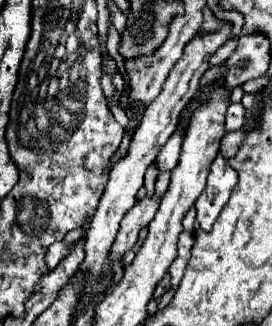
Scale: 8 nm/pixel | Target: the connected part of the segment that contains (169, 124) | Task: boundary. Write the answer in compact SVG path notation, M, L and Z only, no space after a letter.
M220 21L220 27L216 31L196 33L194 39L190 39L182 59L174 65L174 71L170 71L170 75L168 75L168 79L162 87L162 93L146 109L146 115L142 119L142 127L138 129L138 135L134 135L134 143L130 143L128 155L118 161L118 167L114 167L114 171L110 171L110 179L106 183L104 195L98 203L96 213L94 213L94 223L90 225L90 239L86 239L86 259L82 261L82 267L86 267L88 279L86 279L86 287L82 289L82 293L100 293L108 285L108 281L102 275L110 271L108 251L114 243L120 221L134 207L136 191L144 185L146 169L156 159L162 143L166 143L166 139L174 133L174 127L178 125L178 115L180 115L182 107L186 107L186 103L196 93L202 75L210 69L210 63L208 63L210 57L218 51L218 47L222 47L228 41L228 37L232 33L232 27L234 25L230 21Z

